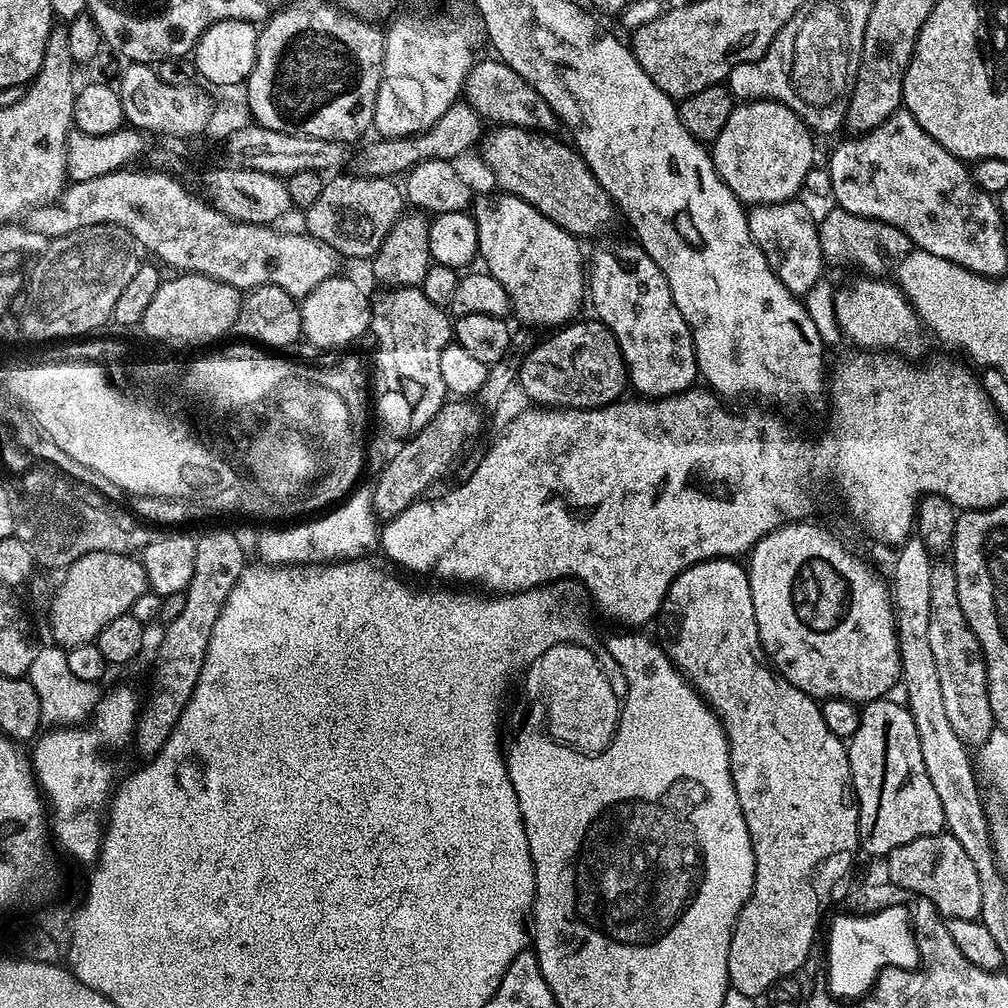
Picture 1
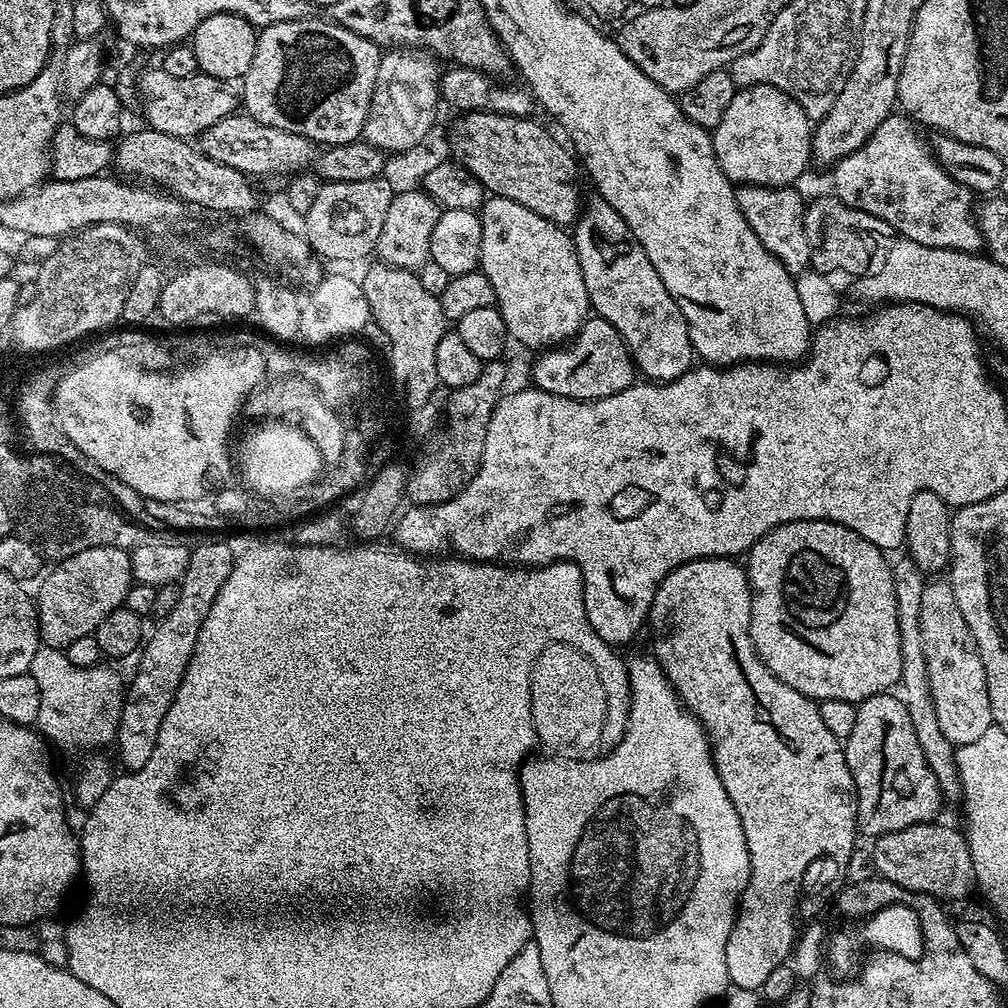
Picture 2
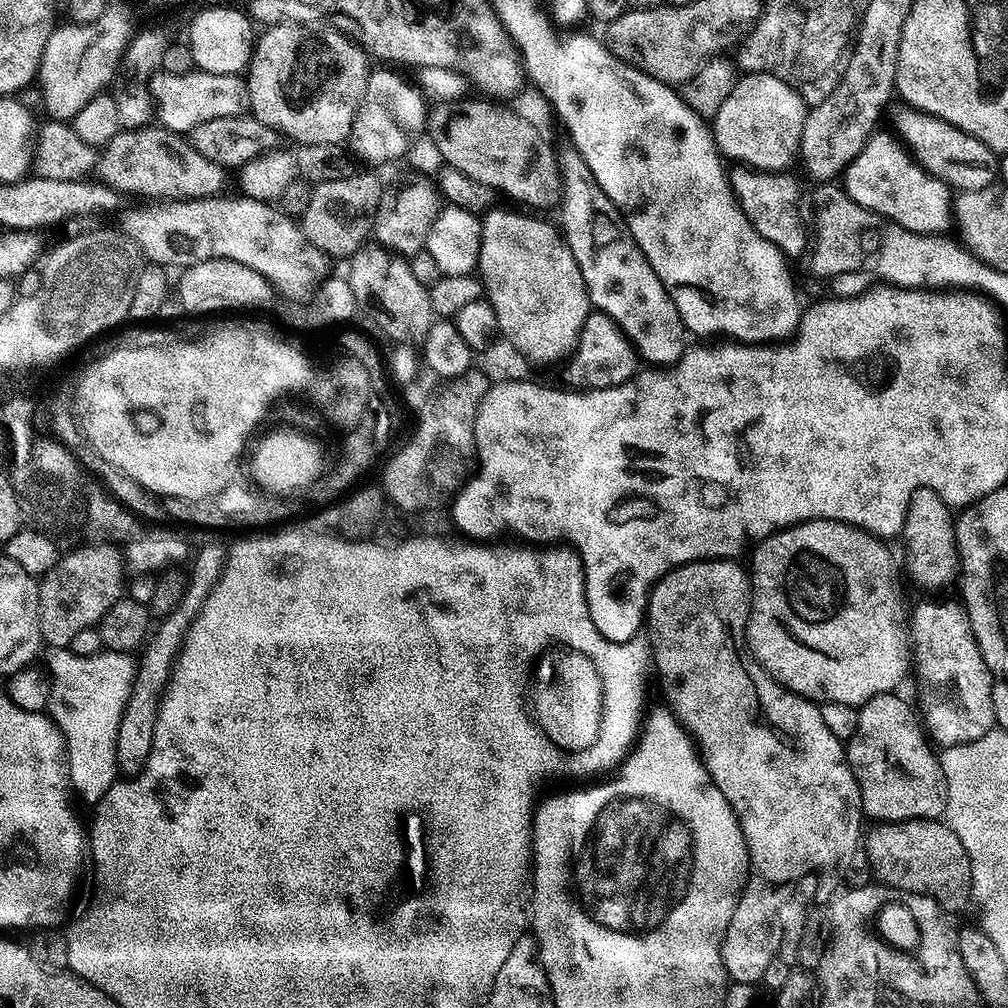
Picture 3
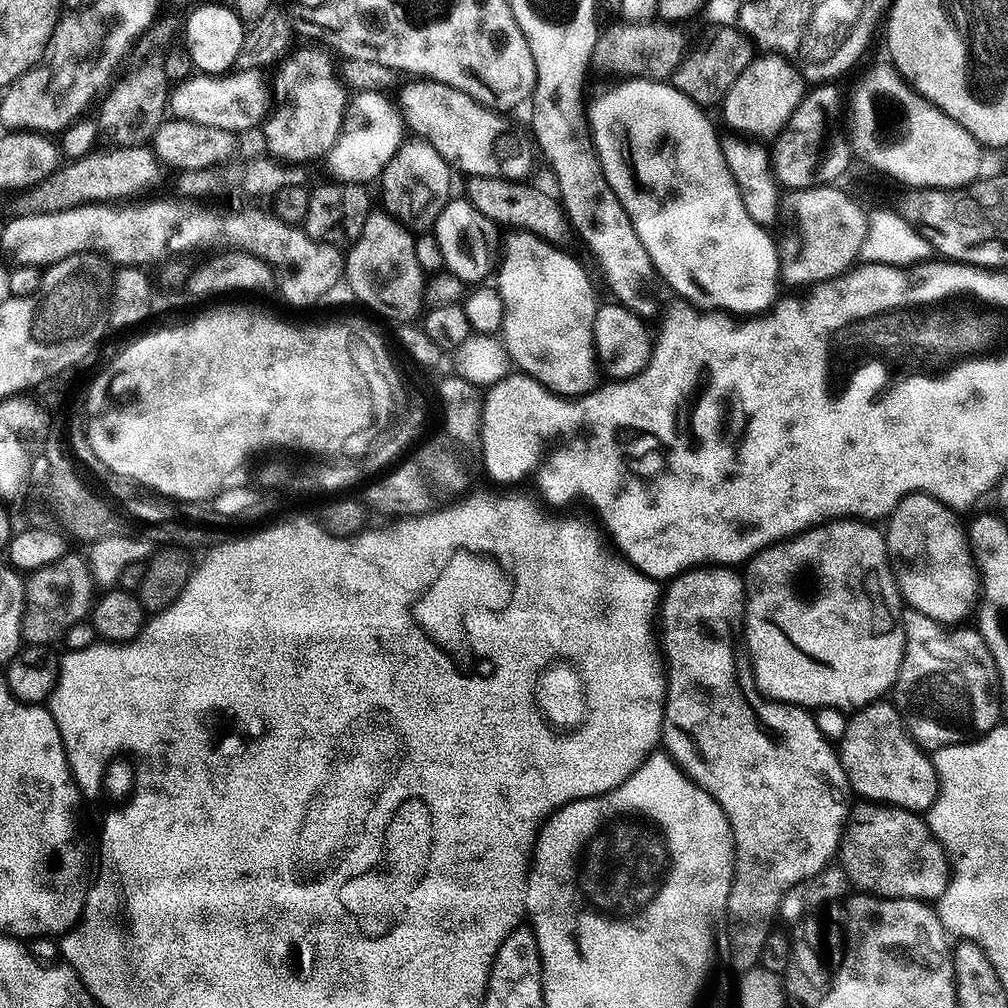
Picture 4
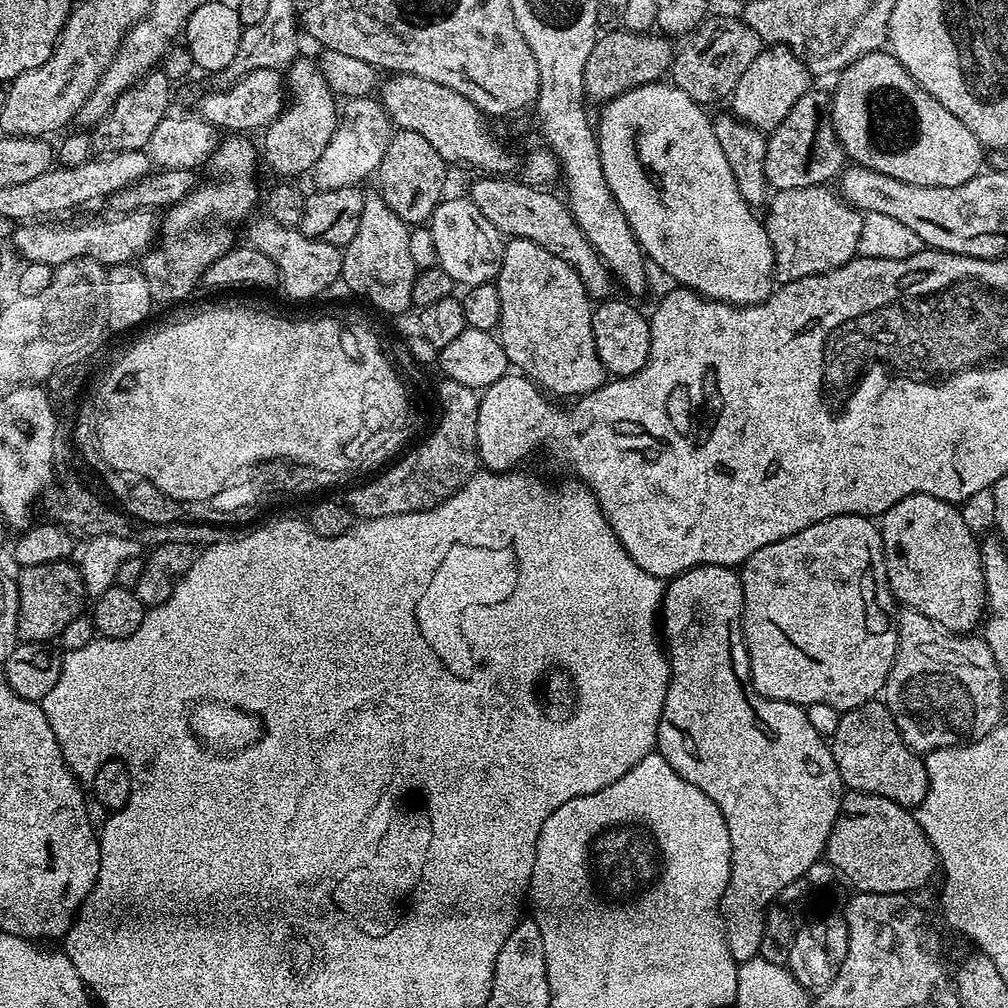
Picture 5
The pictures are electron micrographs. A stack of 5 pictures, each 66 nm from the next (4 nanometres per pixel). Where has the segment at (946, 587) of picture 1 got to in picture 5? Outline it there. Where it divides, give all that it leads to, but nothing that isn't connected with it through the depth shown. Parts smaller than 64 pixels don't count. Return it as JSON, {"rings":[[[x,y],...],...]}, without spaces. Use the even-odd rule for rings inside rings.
{"rings":[[[901,607],[899,612],[900,620],[895,621],[898,637],[896,657],[884,683],[882,702],[890,710],[908,747],[920,754],[936,752],[940,748],[958,748],[973,744],[975,740],[990,734],[990,730],[1000,727],[1005,719],[1006,682],[1002,678],[994,654],[988,648],[988,643],[976,634],[949,634],[930,618],[926,618],[926,614],[913,608]],[[919,728],[928,736],[916,736]]]}

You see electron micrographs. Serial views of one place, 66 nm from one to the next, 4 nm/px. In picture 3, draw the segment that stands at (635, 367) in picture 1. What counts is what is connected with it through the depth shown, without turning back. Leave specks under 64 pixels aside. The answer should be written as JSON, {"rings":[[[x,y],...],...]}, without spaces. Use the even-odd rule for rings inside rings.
{"rings":[[[565,146],[559,149],[558,161],[562,189],[559,227],[574,262],[578,262],[578,270],[582,270],[582,282],[588,291],[591,307],[614,318],[641,361],[649,360],[647,363],[652,366],[674,364],[685,350],[686,344],[680,341],[680,335],[685,335],[686,329],[674,302],[668,299],[668,291],[662,286],[658,274],[654,274],[638,242],[634,242],[628,223],[614,202],[606,198],[602,186],[598,186],[582,154]]]}

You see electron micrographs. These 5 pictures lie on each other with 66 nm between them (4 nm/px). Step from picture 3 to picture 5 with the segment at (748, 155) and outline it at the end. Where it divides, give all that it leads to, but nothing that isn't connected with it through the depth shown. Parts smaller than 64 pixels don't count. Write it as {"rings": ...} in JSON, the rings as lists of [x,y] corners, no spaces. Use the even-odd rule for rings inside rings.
{"rings":[[[783,46],[765,47],[758,54],[758,58],[750,62],[746,74],[738,78],[738,86],[730,97],[731,115],[761,130],[774,129],[784,121],[786,114],[790,114],[794,102],[798,102],[798,98],[802,98],[802,94],[809,91],[808,79],[808,66],[791,50]]]}

